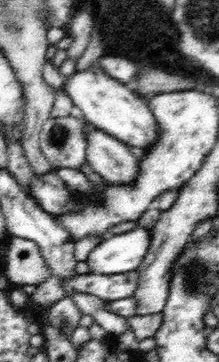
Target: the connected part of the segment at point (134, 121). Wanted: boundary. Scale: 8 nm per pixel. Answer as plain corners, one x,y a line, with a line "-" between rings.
90,68
75,71
65,77
62,87
72,99
73,105
80,108
87,123
91,123
96,130
102,130
139,152
142,149
146,151
156,141
157,123
149,103
132,89
126,89
130,86
108,77
104,70

